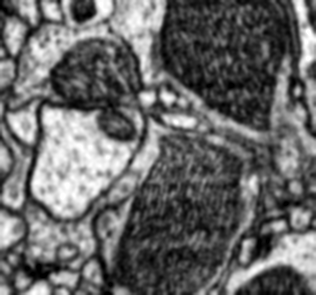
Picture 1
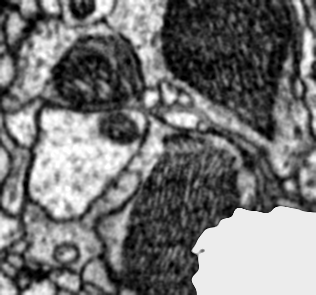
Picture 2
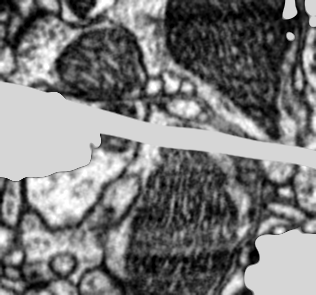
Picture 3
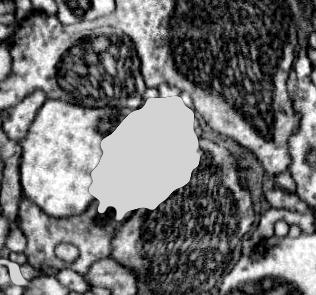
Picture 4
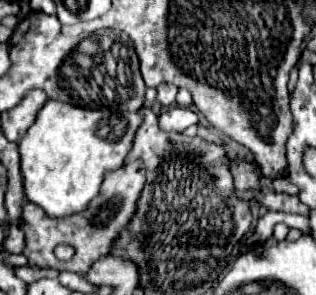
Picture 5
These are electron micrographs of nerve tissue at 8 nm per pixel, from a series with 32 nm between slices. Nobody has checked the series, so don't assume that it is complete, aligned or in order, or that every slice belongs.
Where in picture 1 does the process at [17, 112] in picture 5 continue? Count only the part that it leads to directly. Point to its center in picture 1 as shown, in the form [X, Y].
[24, 124]

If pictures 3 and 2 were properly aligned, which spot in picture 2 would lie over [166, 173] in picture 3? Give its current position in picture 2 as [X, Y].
[168, 166]

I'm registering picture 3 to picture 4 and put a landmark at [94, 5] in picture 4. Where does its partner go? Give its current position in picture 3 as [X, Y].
[94, 1]

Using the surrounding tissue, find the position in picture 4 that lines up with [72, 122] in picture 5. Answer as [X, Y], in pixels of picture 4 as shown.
[72, 120]

